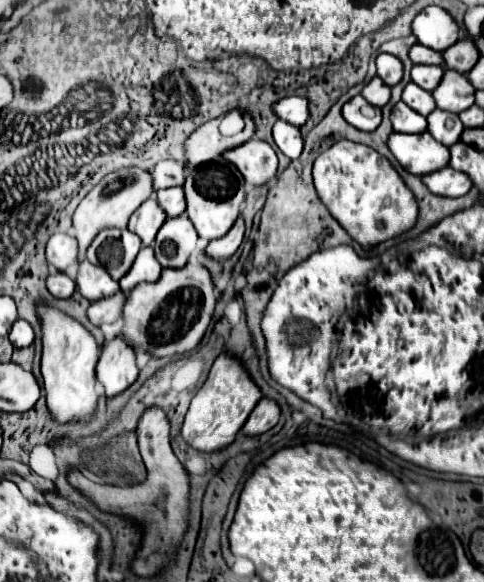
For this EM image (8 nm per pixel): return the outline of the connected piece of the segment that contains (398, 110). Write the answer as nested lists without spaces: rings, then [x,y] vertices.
[[[405,102],[395,104],[395,108],[391,112],[391,122],[393,122],[395,132],[415,134],[415,132],[427,130],[427,120],[421,114],[417,114],[415,110],[411,110]]]

